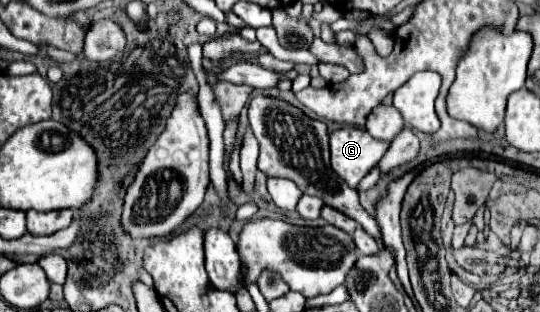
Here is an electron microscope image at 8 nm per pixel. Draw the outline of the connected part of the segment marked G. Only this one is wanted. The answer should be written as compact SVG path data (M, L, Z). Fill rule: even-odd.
M343 127L331 133L331 167L355 189L387 149L389 143L373 139L365 129Z

